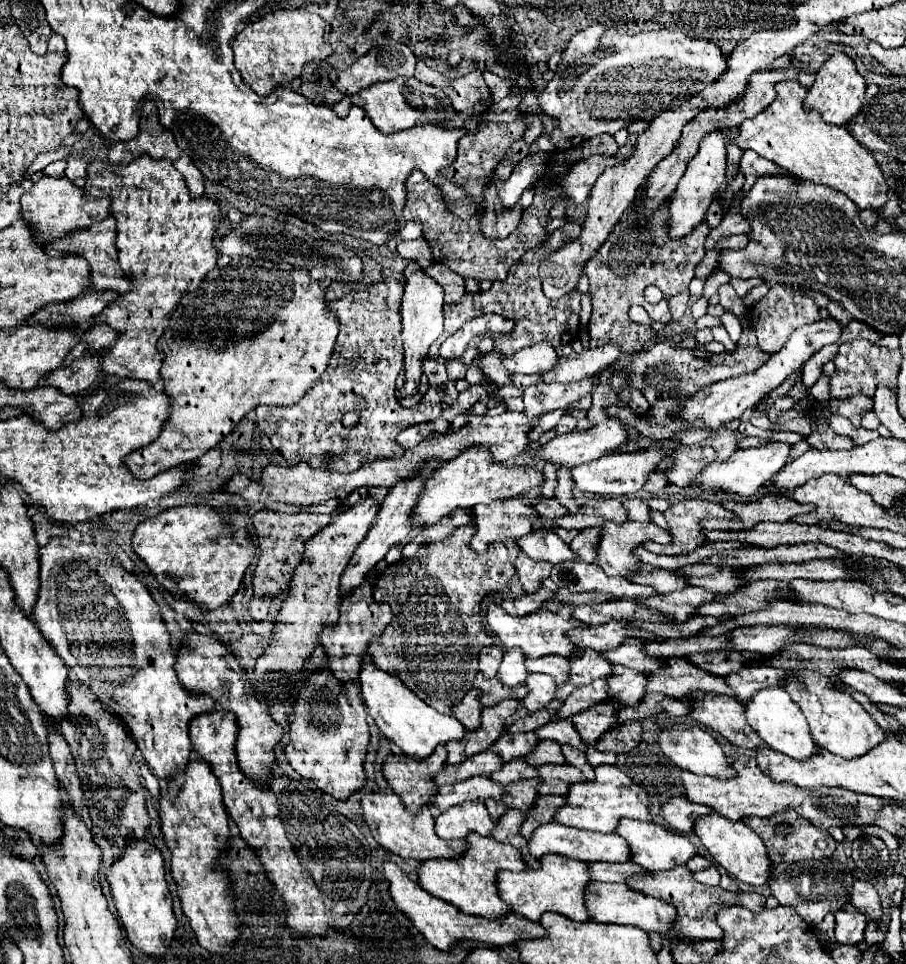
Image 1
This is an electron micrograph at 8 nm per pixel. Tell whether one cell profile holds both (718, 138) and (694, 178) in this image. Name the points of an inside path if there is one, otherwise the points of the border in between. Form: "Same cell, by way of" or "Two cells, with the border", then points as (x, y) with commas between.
Same cell, by way of (694, 176)

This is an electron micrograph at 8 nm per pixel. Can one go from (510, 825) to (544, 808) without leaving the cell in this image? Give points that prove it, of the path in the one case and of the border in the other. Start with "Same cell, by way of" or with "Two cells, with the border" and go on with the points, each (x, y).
Two cells, with the border (526, 814), (526, 821), (522, 824), (520, 832), (521, 835), (526, 840), (528, 840)

